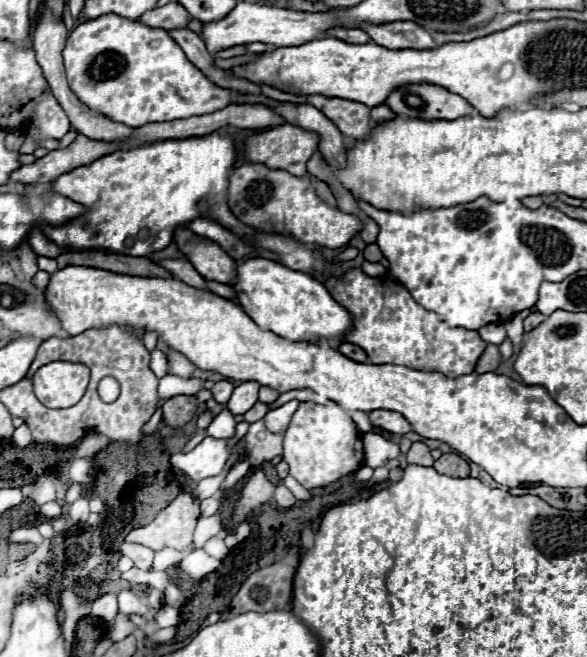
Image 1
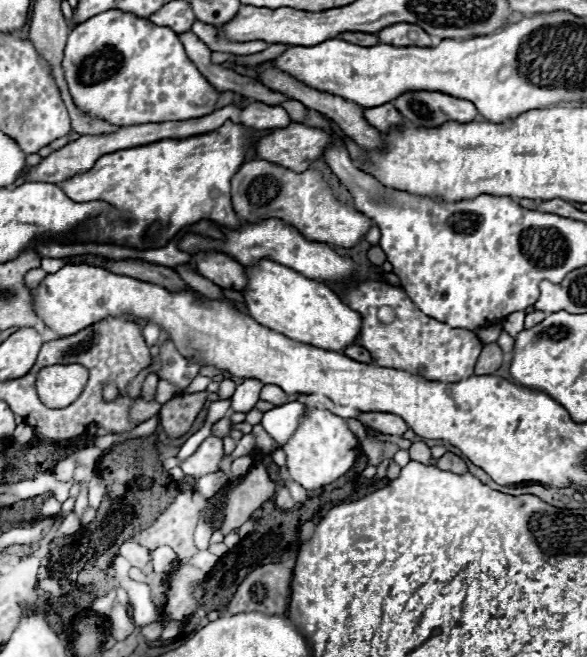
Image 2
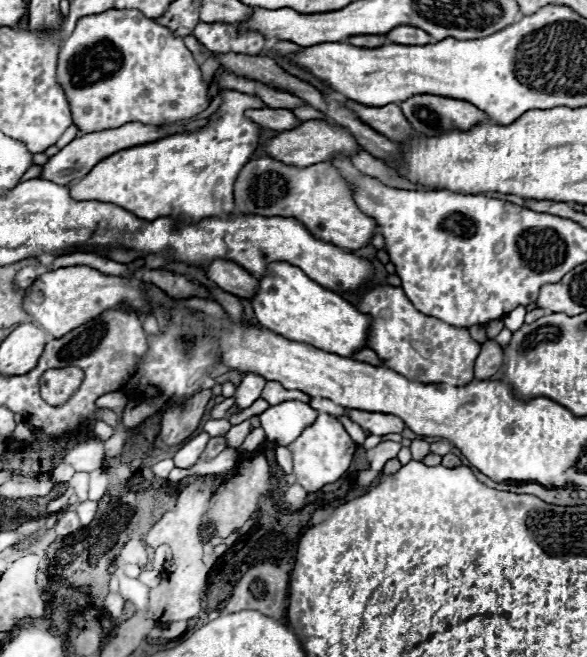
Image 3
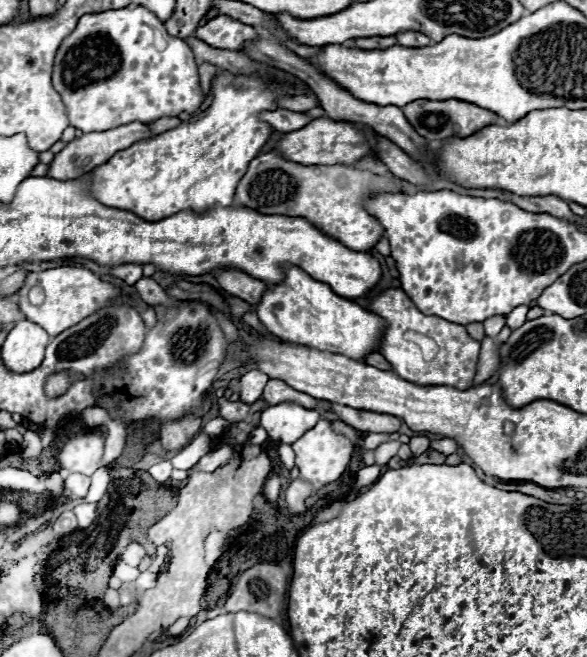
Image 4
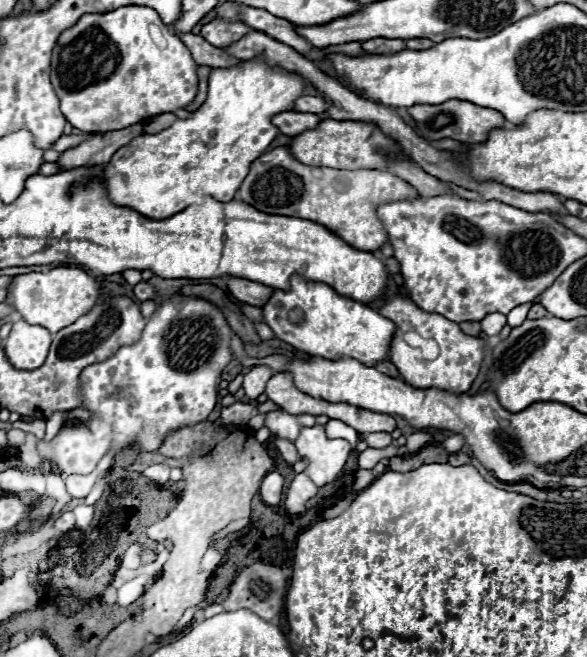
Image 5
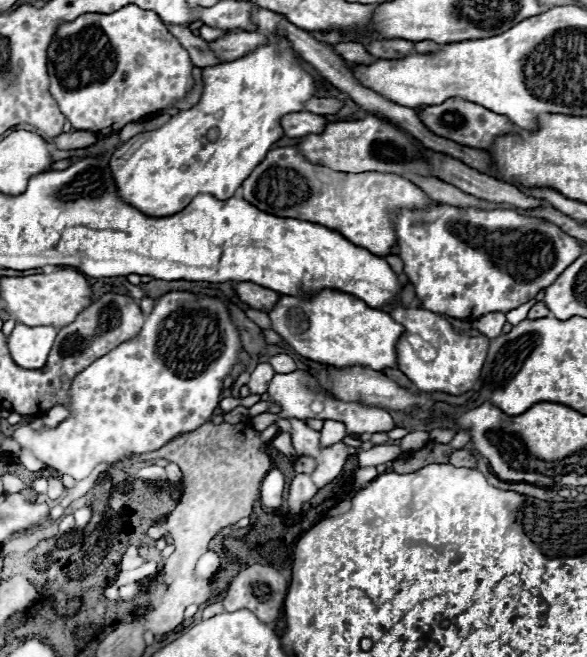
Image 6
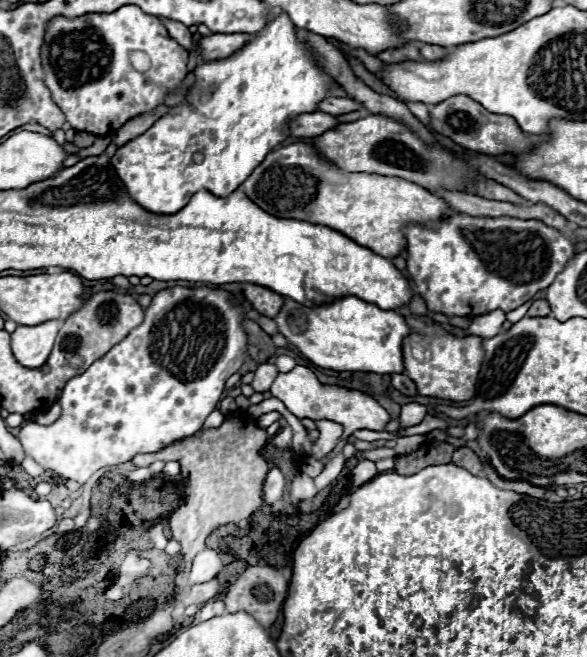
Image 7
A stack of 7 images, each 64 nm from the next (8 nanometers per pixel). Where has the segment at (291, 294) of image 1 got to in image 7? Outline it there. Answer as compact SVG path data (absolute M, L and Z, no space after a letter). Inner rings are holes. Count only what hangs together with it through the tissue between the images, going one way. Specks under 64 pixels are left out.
M344 296L316 308L306 308L300 302L286 298L274 322L278 332L284 334L286 340L316 366L336 372L404 372L402 340L410 334L410 328L394 310L380 310L378 306L368 304L356 296Z

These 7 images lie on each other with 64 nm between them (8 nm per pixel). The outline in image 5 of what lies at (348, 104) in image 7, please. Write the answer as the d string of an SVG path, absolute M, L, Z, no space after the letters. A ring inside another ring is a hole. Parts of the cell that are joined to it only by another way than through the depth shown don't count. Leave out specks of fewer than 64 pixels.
M302 96L294 102L294 112L318 114L318 112L324 112L324 110L328 110L328 104L320 96Z

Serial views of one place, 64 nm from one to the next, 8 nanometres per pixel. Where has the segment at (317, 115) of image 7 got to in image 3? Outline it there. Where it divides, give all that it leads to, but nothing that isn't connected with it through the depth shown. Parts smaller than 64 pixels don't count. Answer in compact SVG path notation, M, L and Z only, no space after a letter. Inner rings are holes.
M258 108L258 110L246 110L246 118L254 124L268 128L268 130L292 130L300 124L298 118L286 108L274 110L274 108Z

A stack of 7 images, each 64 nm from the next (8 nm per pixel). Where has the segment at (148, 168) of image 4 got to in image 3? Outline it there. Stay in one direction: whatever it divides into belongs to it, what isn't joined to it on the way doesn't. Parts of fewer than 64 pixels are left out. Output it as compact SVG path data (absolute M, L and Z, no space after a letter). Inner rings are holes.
M222 90L220 94L224 96L224 104L214 112L216 118L210 120L208 126L194 132L180 132L180 134L164 136L156 142L132 146L100 160L80 182L68 184L70 196L76 200L100 200L100 202L122 206L124 210L136 214L140 220L146 222L152 222L160 216L170 216L180 222L198 222L210 216L222 218L234 214L232 184L238 172L242 170L242 166L248 162L250 154L256 150L262 132L260 126L244 118L244 112L250 108L262 108L266 104L256 96L240 94L236 90Z

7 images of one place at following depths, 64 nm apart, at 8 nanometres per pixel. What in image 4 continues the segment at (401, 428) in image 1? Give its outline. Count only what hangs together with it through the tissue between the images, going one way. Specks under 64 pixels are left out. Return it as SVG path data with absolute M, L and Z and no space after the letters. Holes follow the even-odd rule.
M332 406L332 412L340 416L346 424L360 432L376 432L376 434L392 434L398 432L402 422L396 416L390 414L378 414L378 412L368 412L368 410L356 410L350 406Z

